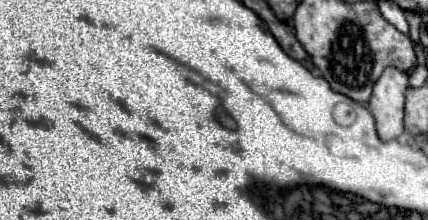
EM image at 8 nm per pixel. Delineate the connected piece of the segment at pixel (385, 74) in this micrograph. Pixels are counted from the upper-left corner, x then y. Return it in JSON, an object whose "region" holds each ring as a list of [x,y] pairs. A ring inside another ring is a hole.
{"region":[[[386,67],[374,83],[368,101],[370,113],[376,119],[380,139],[398,139],[404,133],[404,91],[408,89],[408,75],[396,67]]]}

